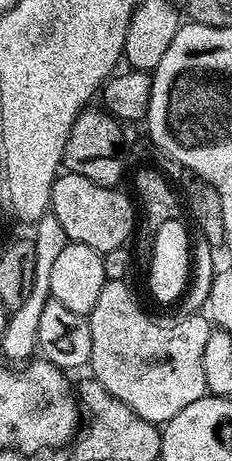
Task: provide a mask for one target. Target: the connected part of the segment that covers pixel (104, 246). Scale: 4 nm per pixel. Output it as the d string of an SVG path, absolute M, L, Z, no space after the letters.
M63 171L55 178L51 188L49 212L57 217L65 229L69 242L93 247L93 251L105 254L124 248L135 229L136 206L132 198L127 198L121 190L119 187L93 183L93 179L85 179L85 175Z

